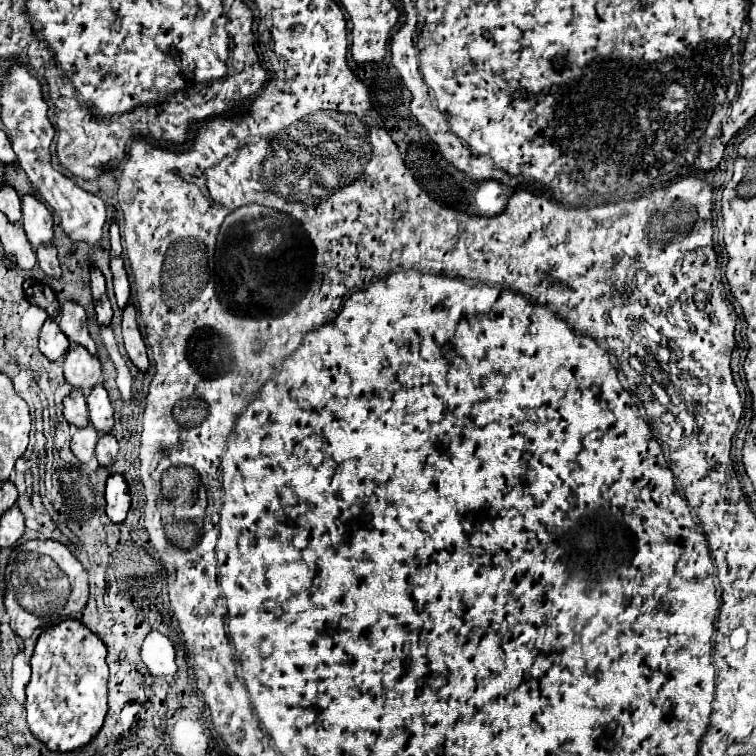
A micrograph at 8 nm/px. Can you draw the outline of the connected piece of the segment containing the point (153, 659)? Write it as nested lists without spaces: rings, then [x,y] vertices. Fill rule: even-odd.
[[[151,630],[141,646],[141,660],[149,668],[153,676],[175,676],[177,674],[177,664],[175,664],[175,648],[171,640],[157,632]]]

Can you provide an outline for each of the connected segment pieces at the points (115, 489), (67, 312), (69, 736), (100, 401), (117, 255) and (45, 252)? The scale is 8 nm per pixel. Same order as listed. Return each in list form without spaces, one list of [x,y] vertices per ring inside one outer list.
[[[115,474],[107,478],[107,492],[105,492],[105,500],[107,500],[107,516],[119,524],[127,518],[127,512],[131,508],[131,496],[129,496],[129,488],[123,476]]]
[[[65,302],[65,304],[61,306],[59,326],[61,326],[61,332],[69,338],[69,342],[83,346],[89,354],[97,354],[95,342],[93,342],[93,338],[89,336],[89,330],[87,330],[85,310],[83,310],[79,304],[75,304],[75,302]]]
[[[63,620],[41,632],[37,638],[35,652],[31,656],[31,680],[27,684],[27,722],[31,732],[49,748],[69,752],[85,746],[103,726],[107,714],[107,678],[109,670],[105,664],[105,644],[79,620]]]
[[[97,384],[91,390],[87,406],[89,406],[89,420],[95,426],[95,430],[101,434],[109,434],[113,430],[113,406],[107,398],[107,390],[101,384]]]
[[[113,222],[111,228],[111,272],[113,272],[113,286],[115,286],[115,298],[119,308],[125,308],[129,302],[129,280],[121,258],[121,240],[119,240],[119,226]]]
[[[53,244],[49,246],[39,246],[37,248],[37,262],[39,268],[53,280],[61,280],[61,268],[59,268],[59,260],[57,260],[57,250]]]

